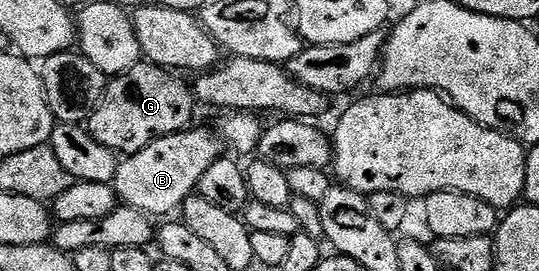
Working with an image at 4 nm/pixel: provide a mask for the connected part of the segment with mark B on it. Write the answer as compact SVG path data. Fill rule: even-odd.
M188 127L181 133L158 137L153 143L149 143L141 151L124 156L119 163L119 170L114 179L115 194L119 196L122 204L128 205L150 215L152 218L160 219L166 213L171 213L180 208L188 197L192 196L199 188L201 175L209 171L214 161L224 156L225 145L218 132L210 133L207 129L195 129Z

